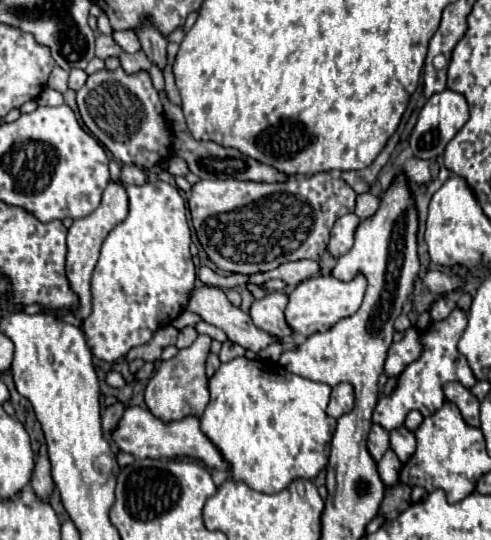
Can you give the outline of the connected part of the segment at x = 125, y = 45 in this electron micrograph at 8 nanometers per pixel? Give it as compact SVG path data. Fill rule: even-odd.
M121 31L121 33L113 33L113 39L121 45L121 49L125 49L127 53L137 53L141 49L139 45L139 39L137 39L137 33L133 31Z

